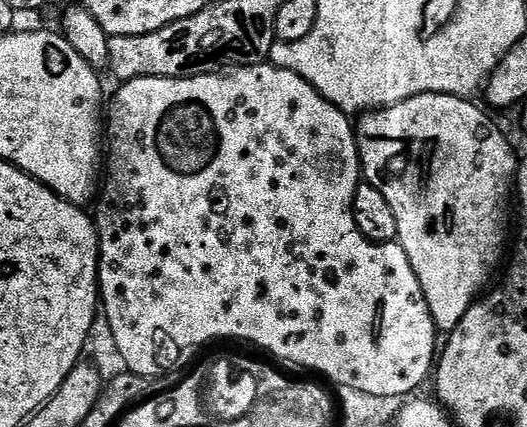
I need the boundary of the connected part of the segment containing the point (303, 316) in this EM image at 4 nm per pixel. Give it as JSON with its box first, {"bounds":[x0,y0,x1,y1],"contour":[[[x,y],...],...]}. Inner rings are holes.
{"bounds":[95,63,439,398],"contour":[[[271,63],[253,64],[250,68],[234,68],[232,70],[218,70],[207,76],[140,76],[134,80],[124,81],[121,89],[113,96],[113,101],[107,104],[107,167],[103,172],[103,187],[96,201],[95,223],[97,225],[97,243],[99,245],[99,263],[97,274],[99,277],[99,304],[103,309],[103,320],[109,323],[109,332],[113,335],[113,344],[121,355],[121,360],[126,369],[134,372],[137,376],[156,378],[161,372],[161,363],[168,358],[169,352],[176,348],[193,348],[196,344],[208,345],[210,342],[228,342],[240,340],[254,349],[269,353],[274,361],[286,360],[289,364],[298,364],[301,368],[310,368],[321,376],[326,376],[333,386],[341,388],[351,386],[354,390],[362,391],[363,394],[378,395],[381,398],[394,398],[399,395],[409,398],[425,379],[430,379],[435,368],[435,357],[439,352],[439,333],[435,322],[431,318],[431,310],[427,310],[427,298],[423,298],[423,286],[419,286],[419,278],[415,278],[415,270],[411,270],[411,262],[407,254],[401,249],[400,243],[377,244],[374,240],[368,240],[355,226],[353,217],[353,199],[358,184],[362,183],[363,173],[361,170],[361,155],[357,149],[357,134],[355,124],[346,113],[341,112],[327,98],[323,98],[309,83],[299,74],[291,70],[276,68]]]}

